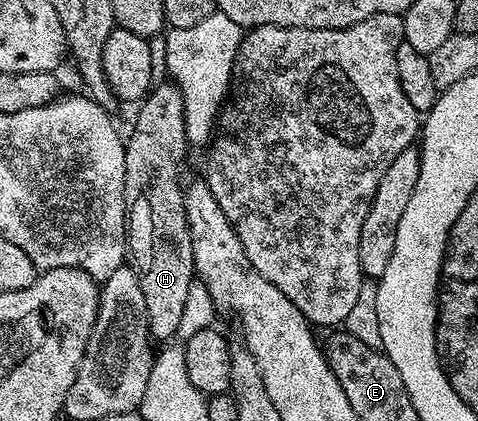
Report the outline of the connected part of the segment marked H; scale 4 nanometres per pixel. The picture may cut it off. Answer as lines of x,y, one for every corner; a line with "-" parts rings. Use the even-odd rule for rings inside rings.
175,83
167,84
157,84
139,102
137,109
140,110
132,125
132,138
127,138
124,147
128,257
142,283
148,332
155,340
157,337
160,343
171,342
176,337
182,310
186,308
186,295
190,295
196,272
190,227
186,219
184,189
180,185
180,168
184,165
190,142
186,135
182,95

